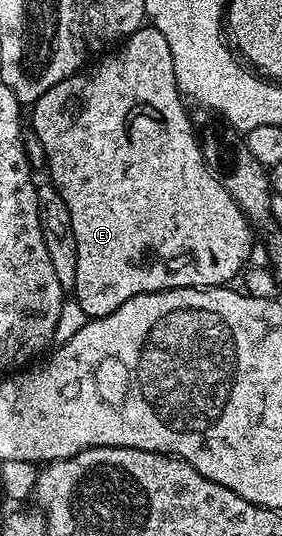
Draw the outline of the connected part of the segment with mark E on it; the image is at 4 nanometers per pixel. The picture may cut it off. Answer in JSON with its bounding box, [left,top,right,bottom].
[30,25,254,319]

